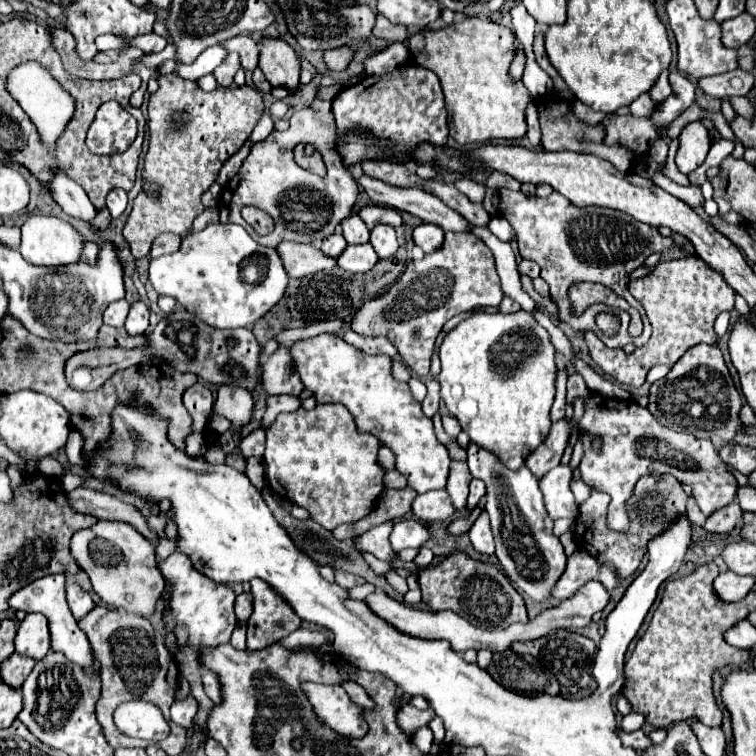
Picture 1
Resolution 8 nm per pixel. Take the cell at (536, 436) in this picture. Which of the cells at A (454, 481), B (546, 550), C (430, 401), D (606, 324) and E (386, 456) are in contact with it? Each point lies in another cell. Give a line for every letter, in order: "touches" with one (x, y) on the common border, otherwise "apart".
A: apart
B: touches (496, 457)
C: touches (439, 389)
D: apart
E: apart

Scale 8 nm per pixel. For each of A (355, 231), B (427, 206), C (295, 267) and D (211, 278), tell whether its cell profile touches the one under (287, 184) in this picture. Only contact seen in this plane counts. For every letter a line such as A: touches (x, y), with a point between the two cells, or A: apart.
A: touches (343, 220)
B: touches (357, 186)
C: touches (291, 241)
D: touches (263, 244)

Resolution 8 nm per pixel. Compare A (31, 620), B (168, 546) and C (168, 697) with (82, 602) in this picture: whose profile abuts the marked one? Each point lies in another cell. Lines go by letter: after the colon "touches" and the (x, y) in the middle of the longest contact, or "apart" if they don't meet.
A: apart
B: apart
C: touches (87, 614)

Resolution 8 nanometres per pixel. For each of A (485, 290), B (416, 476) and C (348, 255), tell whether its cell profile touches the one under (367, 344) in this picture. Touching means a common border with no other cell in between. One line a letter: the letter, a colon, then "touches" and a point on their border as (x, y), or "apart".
A: touches (377, 336)
B: touches (364, 351)
C: apart

